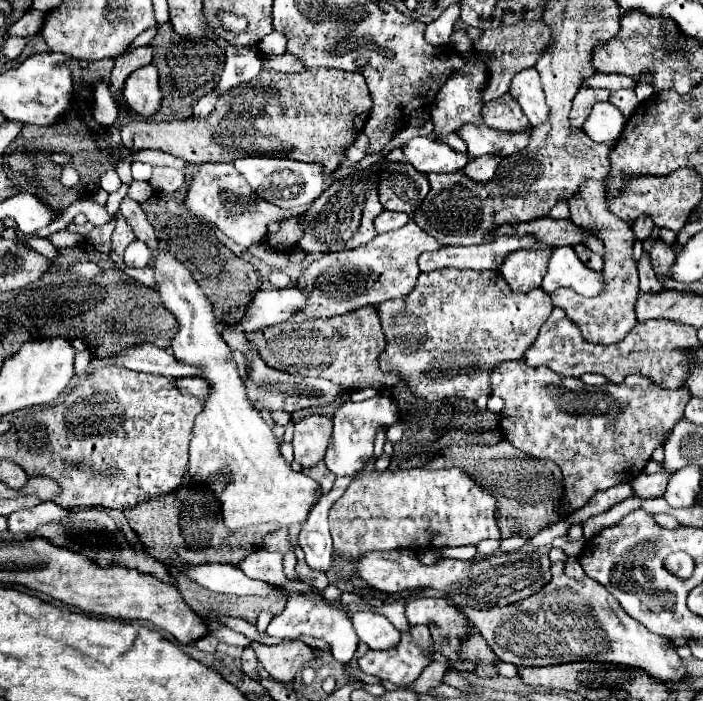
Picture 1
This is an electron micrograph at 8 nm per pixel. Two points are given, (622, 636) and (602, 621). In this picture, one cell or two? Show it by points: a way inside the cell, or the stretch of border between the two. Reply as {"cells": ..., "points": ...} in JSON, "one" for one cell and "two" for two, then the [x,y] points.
{"cells":"one","points":[[612,630]]}

